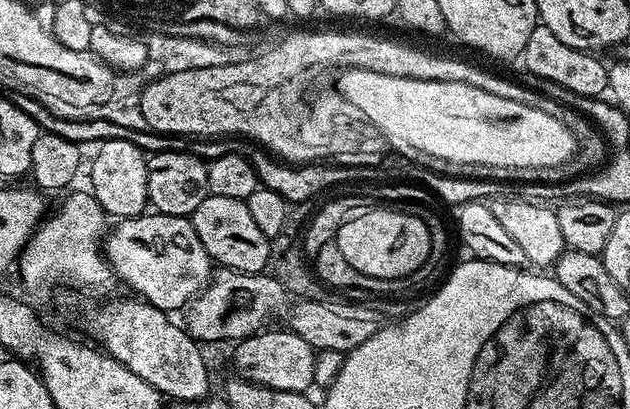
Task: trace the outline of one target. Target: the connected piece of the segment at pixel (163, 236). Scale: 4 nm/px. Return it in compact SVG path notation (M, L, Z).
M143 212L134 218L123 218L115 226L118 227L113 227L104 239L106 260L141 301L152 303L158 310L181 311L210 283L212 260L189 217Z

